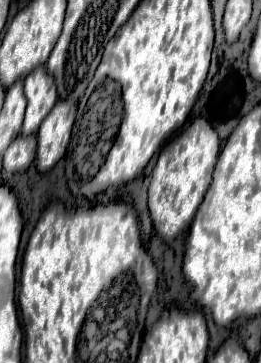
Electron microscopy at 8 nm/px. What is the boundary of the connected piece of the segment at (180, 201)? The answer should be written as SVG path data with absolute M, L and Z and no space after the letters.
M198 117L186 131L182 131L180 137L160 151L148 189L148 207L154 229L164 243L174 241L192 225L192 219L212 183L212 171L218 161L218 153L220 139L204 117Z

